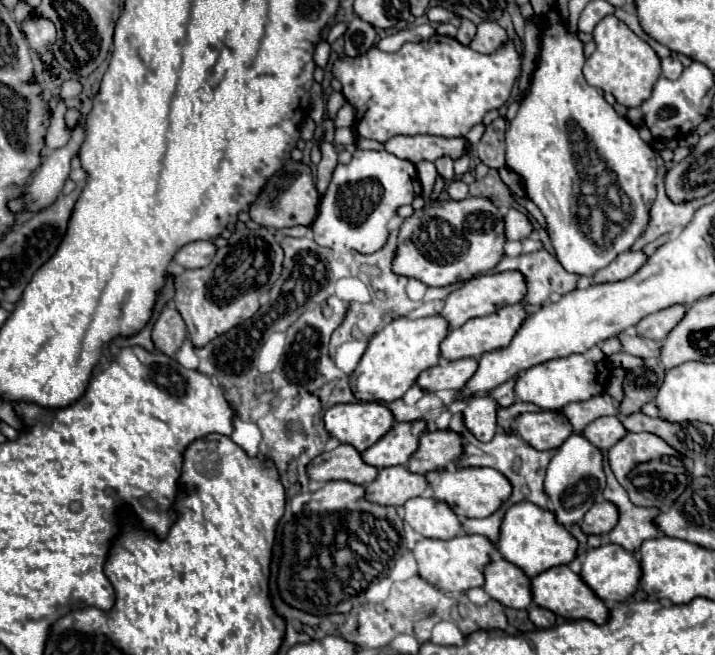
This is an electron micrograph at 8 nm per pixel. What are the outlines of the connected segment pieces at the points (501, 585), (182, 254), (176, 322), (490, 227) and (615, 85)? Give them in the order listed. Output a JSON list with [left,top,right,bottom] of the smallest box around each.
[[484,550,532,609],[176,241,216,269],[152,307,186,357],[392,197,504,287],[584,15,662,107]]

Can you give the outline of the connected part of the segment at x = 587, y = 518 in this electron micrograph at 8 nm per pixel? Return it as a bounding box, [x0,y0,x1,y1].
[582,503,618,535]

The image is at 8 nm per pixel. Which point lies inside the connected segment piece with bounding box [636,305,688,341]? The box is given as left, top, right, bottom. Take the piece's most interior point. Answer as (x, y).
(656, 326)

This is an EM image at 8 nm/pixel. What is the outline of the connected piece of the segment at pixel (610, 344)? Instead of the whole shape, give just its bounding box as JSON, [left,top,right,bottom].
[600,337,622,357]

